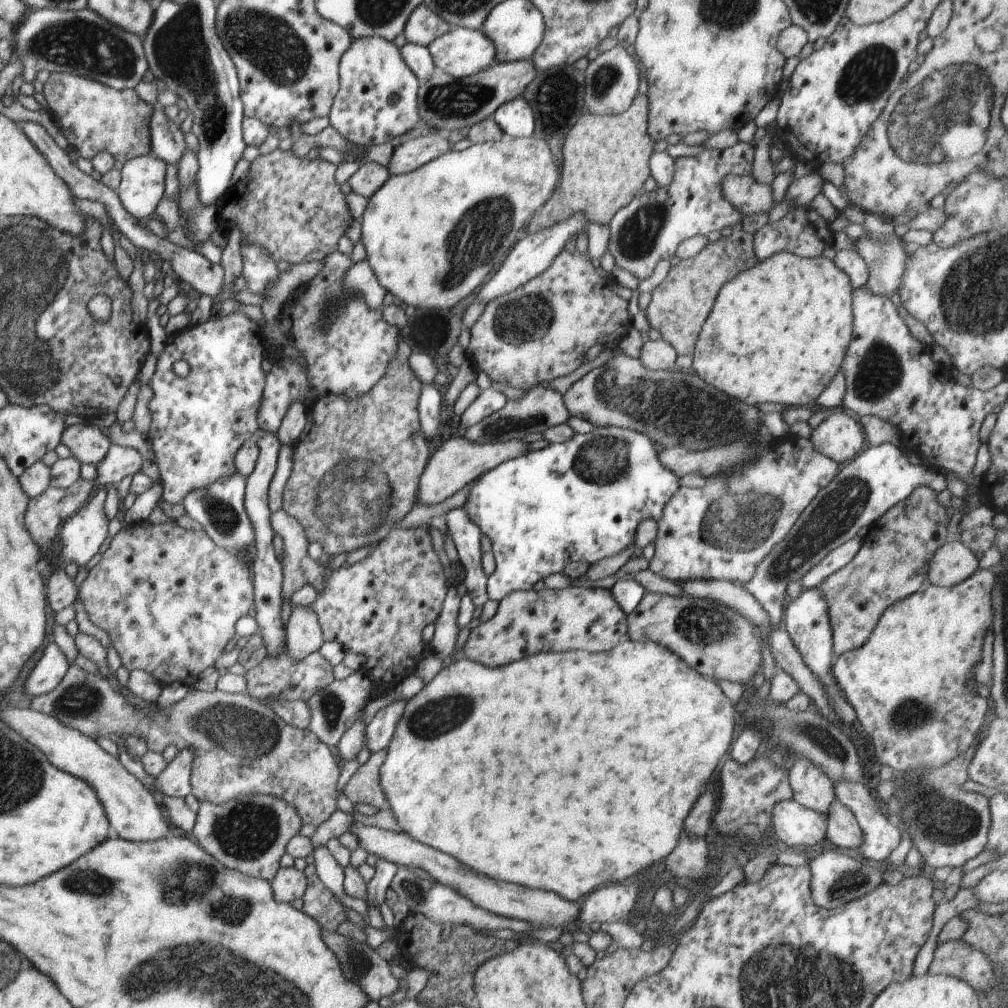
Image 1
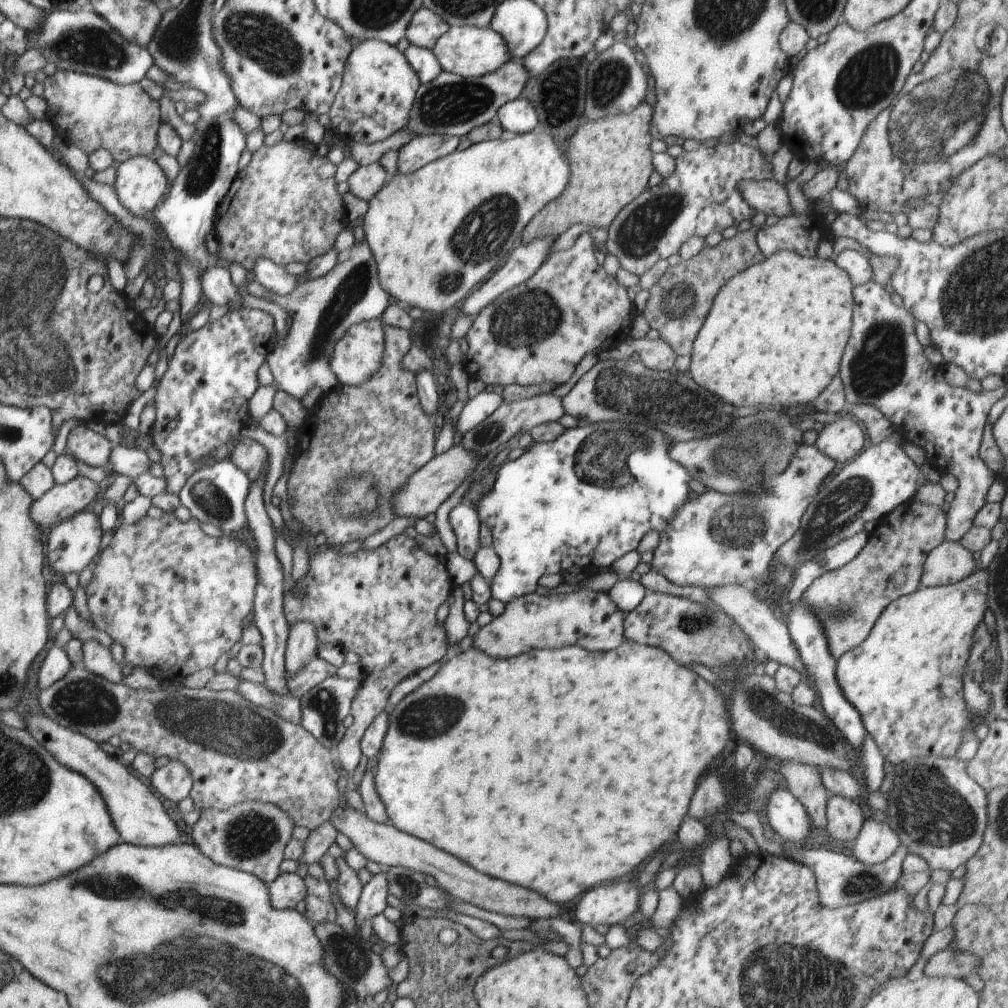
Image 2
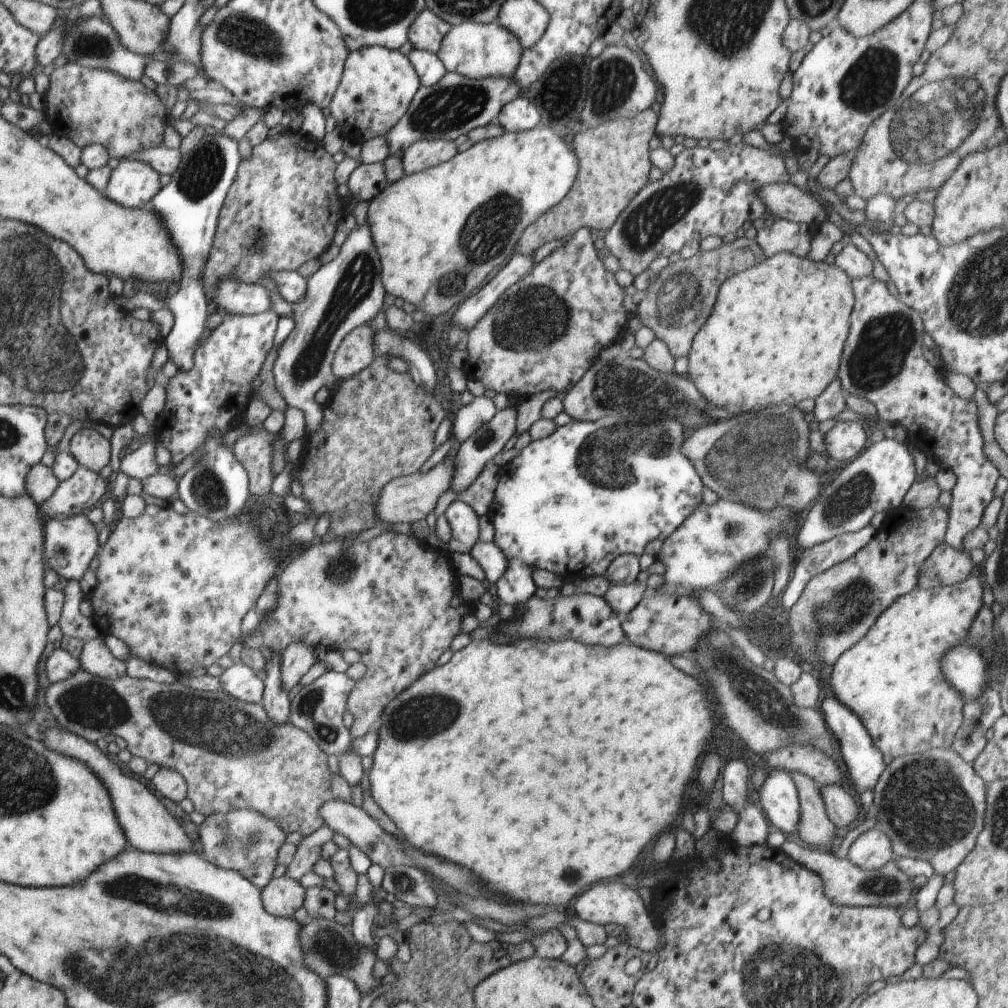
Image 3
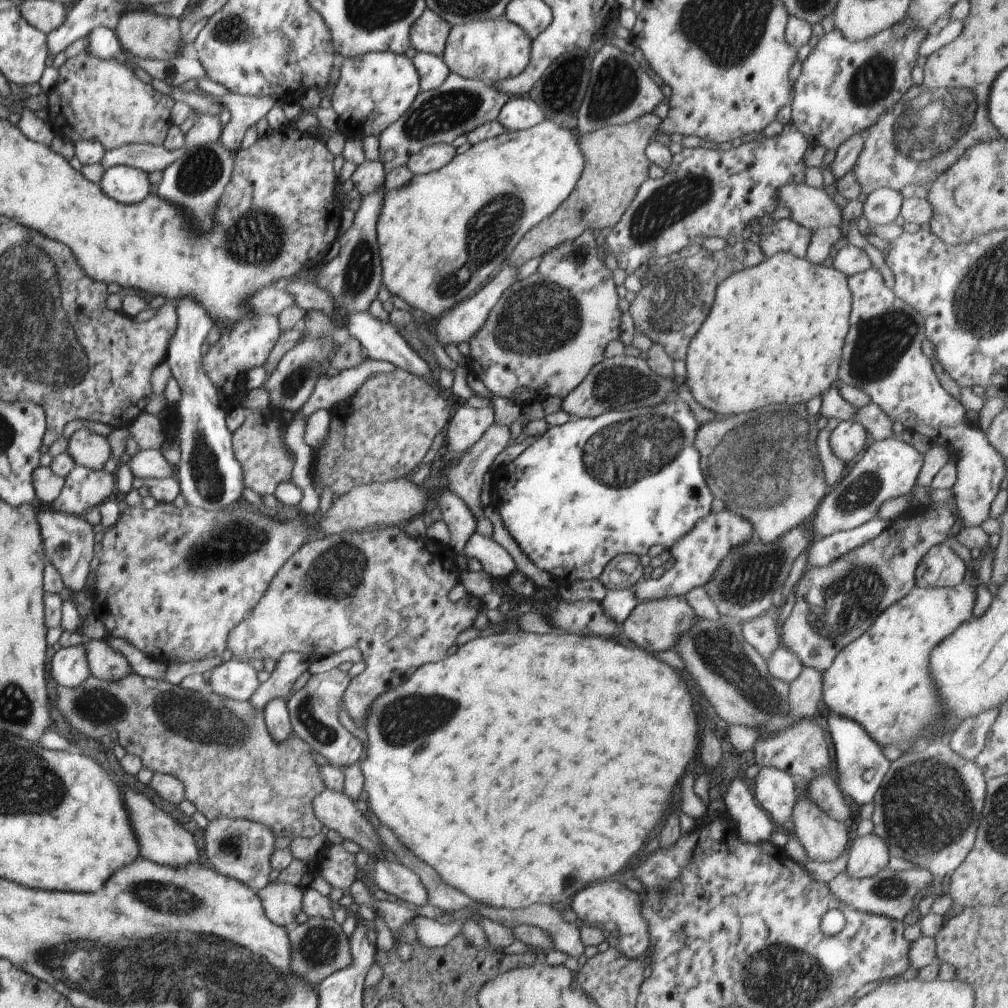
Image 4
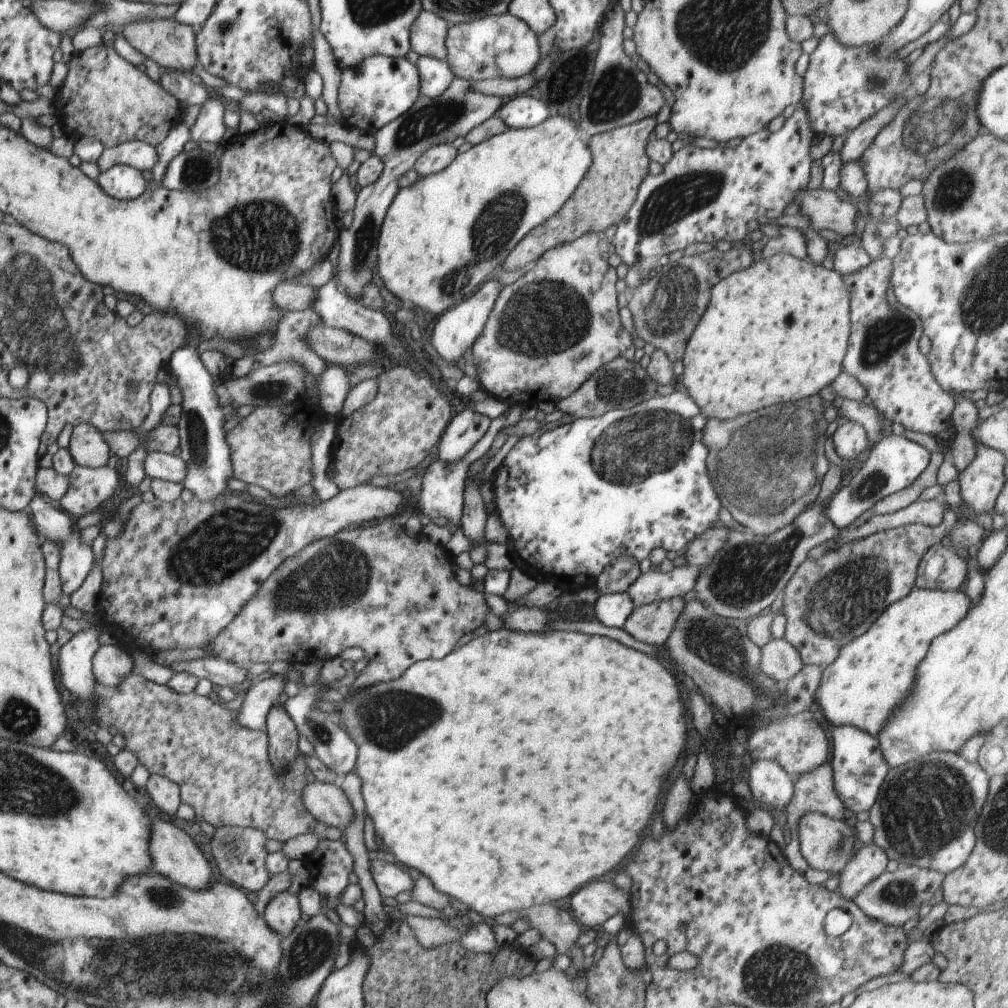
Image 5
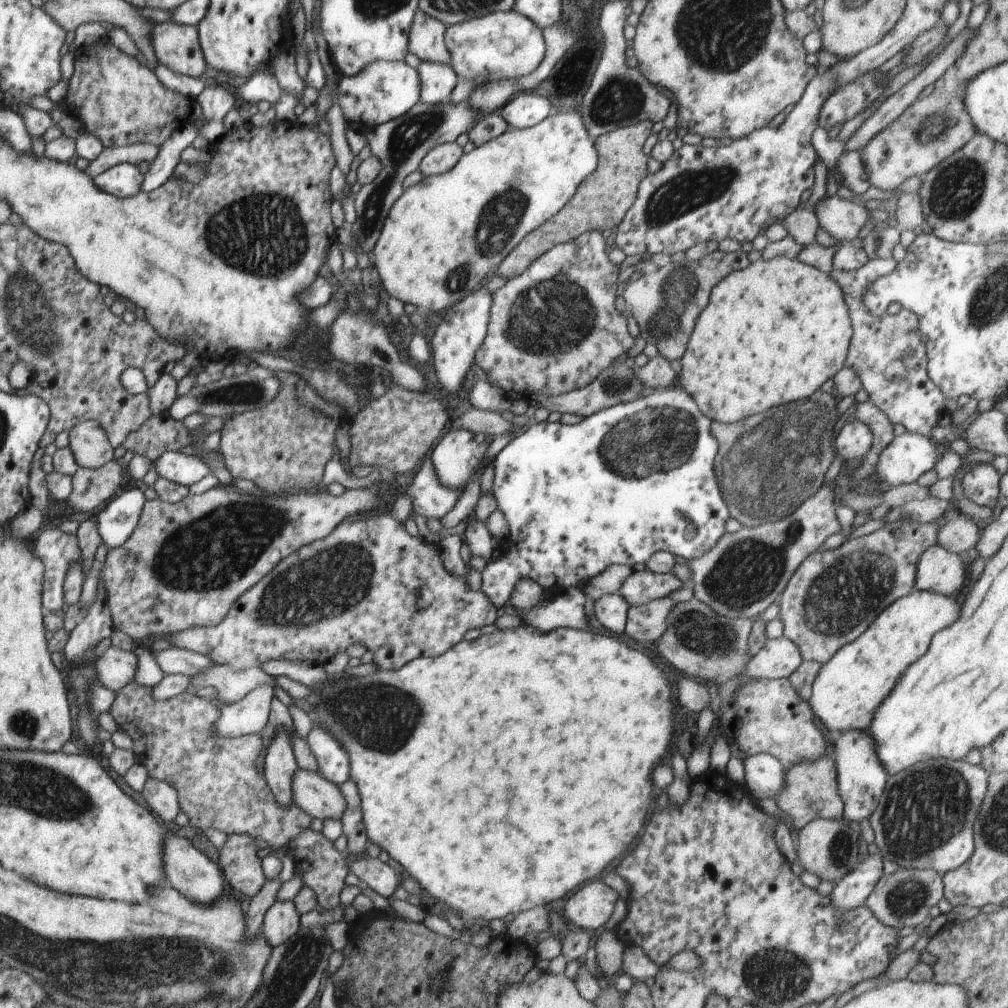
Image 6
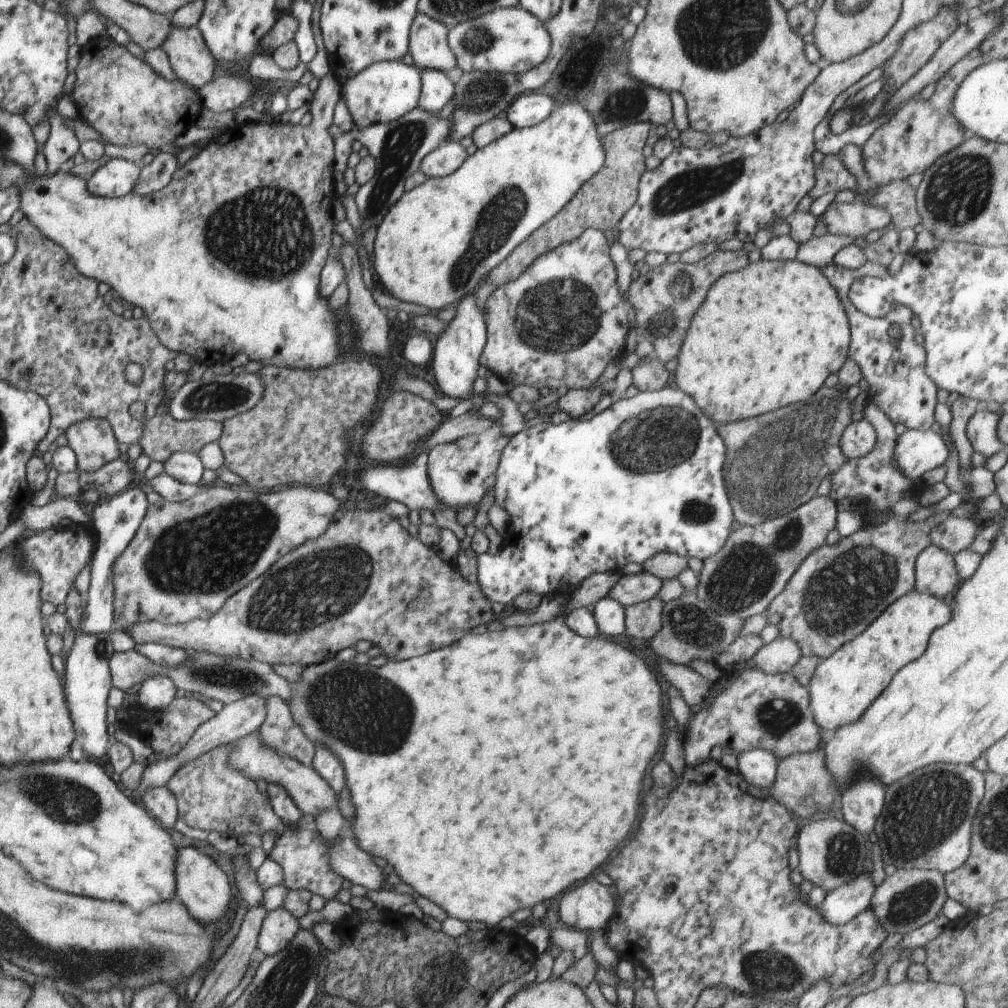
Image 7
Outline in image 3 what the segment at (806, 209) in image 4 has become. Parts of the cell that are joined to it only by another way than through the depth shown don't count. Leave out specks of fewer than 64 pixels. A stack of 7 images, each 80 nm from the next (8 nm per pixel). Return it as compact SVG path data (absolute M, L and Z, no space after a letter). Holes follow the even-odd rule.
M768 183L759 190L759 194L767 212L771 212L774 218L804 224L825 222L828 219L826 210L792 183Z

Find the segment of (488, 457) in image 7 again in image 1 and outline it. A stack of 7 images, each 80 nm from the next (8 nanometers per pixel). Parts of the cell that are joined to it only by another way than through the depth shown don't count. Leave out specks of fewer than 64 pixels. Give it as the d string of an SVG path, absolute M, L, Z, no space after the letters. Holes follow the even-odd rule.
M493 387L484 389L478 398L470 406L467 406L468 408L461 415L460 426L468 428L478 424L488 415L500 410L507 402L508 399L504 393L495 390Z

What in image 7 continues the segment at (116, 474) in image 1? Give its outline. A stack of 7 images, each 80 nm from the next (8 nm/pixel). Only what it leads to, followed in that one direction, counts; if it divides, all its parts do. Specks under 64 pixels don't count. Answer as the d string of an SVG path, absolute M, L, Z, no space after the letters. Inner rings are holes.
M176 451L164 462L165 473L174 480L191 485L200 484L205 468L197 454Z

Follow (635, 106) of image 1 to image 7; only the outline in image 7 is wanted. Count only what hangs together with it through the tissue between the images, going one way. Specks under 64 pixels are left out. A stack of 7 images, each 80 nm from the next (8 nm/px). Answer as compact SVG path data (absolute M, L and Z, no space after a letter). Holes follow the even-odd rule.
M648 121L632 123L604 135L602 142L605 161L602 168L580 187L574 198L556 216L536 229L493 268L485 282L498 288L515 281L540 255L573 241L586 229L598 229L602 232L614 230L630 207L635 205L639 193L639 180L646 171L642 148L646 145L650 132L653 132L653 127L654 124Z

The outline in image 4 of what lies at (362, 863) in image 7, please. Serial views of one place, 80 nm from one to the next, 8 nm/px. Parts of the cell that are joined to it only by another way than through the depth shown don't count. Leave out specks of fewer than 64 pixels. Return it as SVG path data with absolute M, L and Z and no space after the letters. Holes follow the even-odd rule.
M387 860L375 862L375 868L375 880L386 894L397 896L400 903L427 906L427 888L411 868Z

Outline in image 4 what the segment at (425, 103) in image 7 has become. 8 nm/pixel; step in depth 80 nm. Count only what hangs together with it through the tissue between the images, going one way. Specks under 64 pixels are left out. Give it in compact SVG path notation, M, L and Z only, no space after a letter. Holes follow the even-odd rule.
M418 51L412 62L419 74L419 87L422 91L437 89L446 80L451 70L442 57Z

